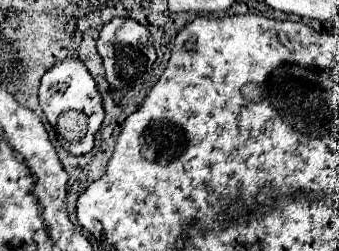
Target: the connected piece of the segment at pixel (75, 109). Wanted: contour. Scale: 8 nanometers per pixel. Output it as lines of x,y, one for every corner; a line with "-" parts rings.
69,58
47,70
39,86
39,106
43,108
49,124
55,128
57,140
69,154
83,156
93,148
93,138
103,122
105,112
101,106
97,84
83,66
83,62

